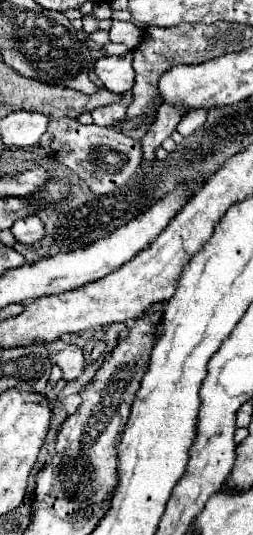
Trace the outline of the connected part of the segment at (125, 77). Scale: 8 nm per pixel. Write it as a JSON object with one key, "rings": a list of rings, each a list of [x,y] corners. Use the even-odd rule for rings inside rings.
{"rings":[[[131,52],[125,56],[107,56],[95,62],[95,74],[103,82],[103,86],[115,94],[127,92],[133,88],[133,68],[131,68]]]}

